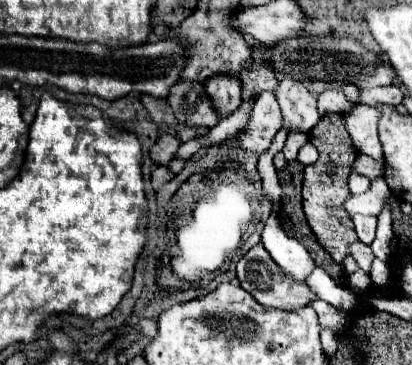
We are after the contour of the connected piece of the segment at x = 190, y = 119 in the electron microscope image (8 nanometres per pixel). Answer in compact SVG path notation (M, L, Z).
M180 81L172 87L168 95L168 105L174 111L176 119L188 127L214 127L218 123L218 115L204 93L202 83Z

